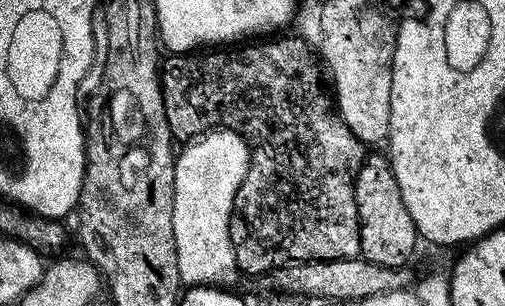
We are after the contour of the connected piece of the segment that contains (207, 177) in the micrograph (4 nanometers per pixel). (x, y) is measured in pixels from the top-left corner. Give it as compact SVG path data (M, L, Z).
M213 128L203 133L202 136L194 138L190 143L184 144L178 150L175 158L175 198L173 199L173 239L177 247L177 263L179 264L179 279L187 287L219 287L231 276L236 276L235 254L233 253L233 243L229 239L229 219L233 211L235 197L239 193L241 183L247 174L247 168L251 165L251 151L246 141L235 132L234 129Z

